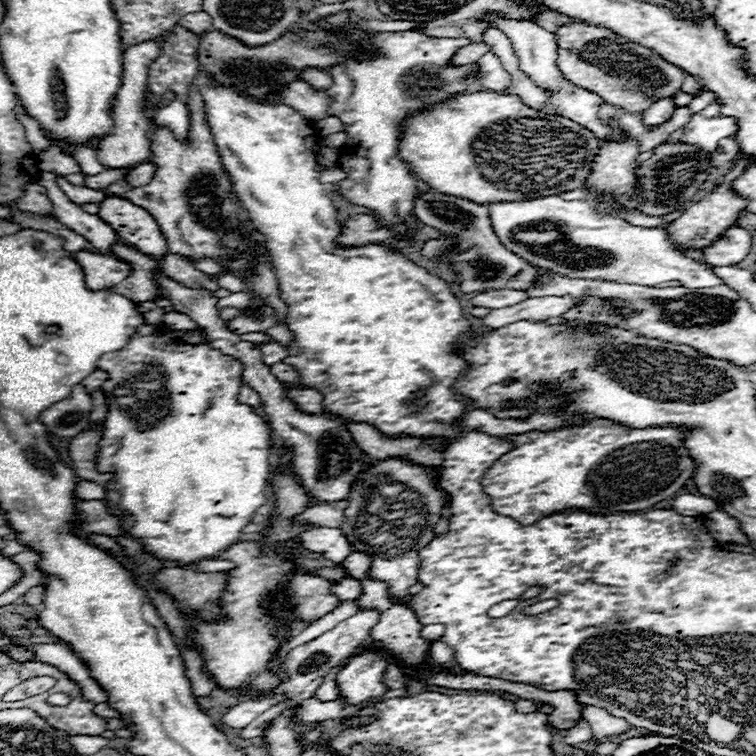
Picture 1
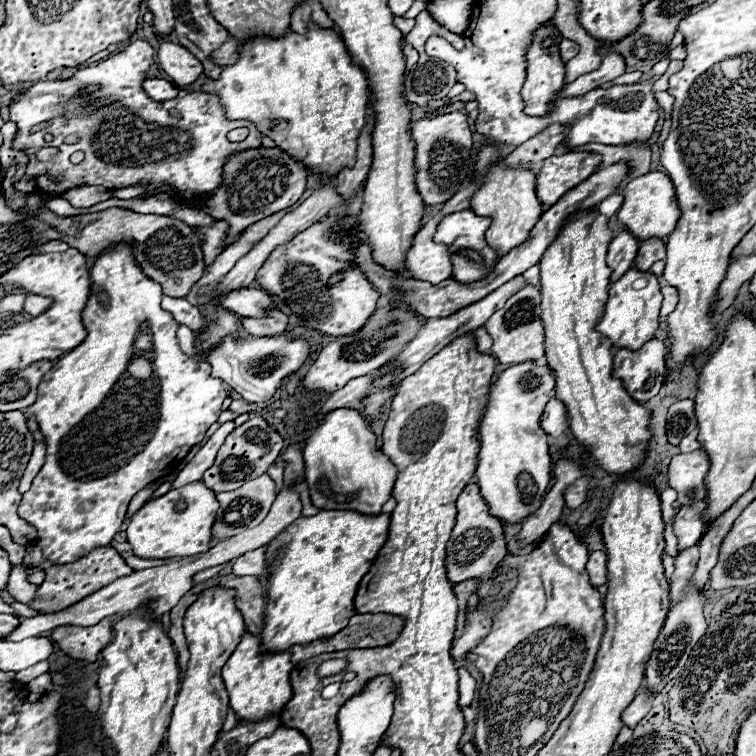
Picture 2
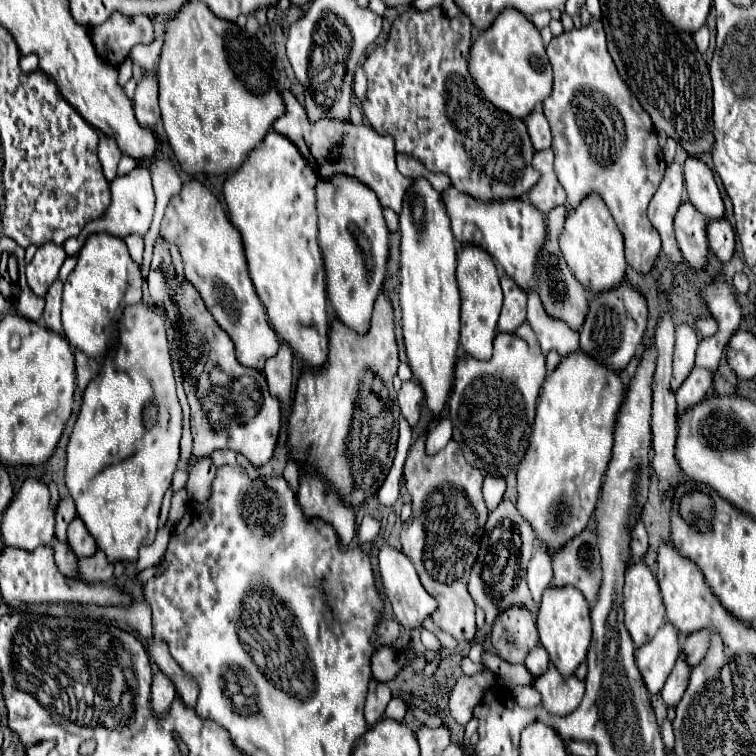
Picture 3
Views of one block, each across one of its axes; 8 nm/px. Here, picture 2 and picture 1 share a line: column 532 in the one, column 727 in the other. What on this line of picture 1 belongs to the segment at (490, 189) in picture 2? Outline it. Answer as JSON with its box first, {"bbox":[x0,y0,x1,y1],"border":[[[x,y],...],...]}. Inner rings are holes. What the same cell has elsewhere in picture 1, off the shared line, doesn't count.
{"bbox":[668,156,754,250],"border":[[[744,156],[744,158],[724,176],[724,182],[718,184],[712,194],[708,194],[704,200],[700,200],[700,202],[696,202],[696,204],[692,204],[690,208],[686,208],[684,214],[674,220],[672,228],[668,230],[668,236],[672,238],[672,242],[674,242],[676,246],[682,244],[682,246],[690,246],[690,248],[704,250],[704,246],[710,246],[716,238],[720,238],[720,234],[722,234],[728,226],[736,224],[736,216],[746,208],[746,200],[740,198],[740,196],[736,196],[736,194],[732,192],[732,186],[730,186],[730,184],[732,184],[732,180],[736,180],[736,178],[738,178],[748,166],[752,166],[752,164],[754,164],[754,162],[752,162],[748,156]]]}

